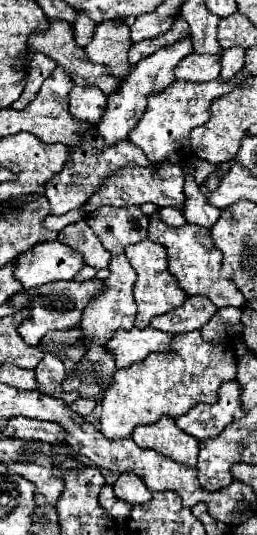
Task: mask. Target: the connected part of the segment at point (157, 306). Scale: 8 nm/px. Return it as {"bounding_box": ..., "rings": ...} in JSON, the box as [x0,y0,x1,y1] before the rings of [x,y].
{"bounding_box":[125,237,187,329],"rings":[[[145,237],[143,241],[139,241],[135,245],[127,245],[125,255],[127,255],[129,263],[133,265],[133,269],[137,271],[137,283],[135,283],[135,293],[133,293],[135,303],[137,303],[135,327],[145,329],[153,317],[167,313],[167,311],[179,307],[181,303],[185,303],[187,293],[179,287],[177,279],[169,273],[169,269],[167,269],[167,249],[161,243],[155,243],[149,237]]]}

